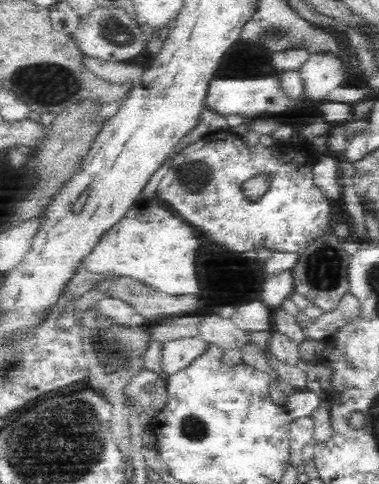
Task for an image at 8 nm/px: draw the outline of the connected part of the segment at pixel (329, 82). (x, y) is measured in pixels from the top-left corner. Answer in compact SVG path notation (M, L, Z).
M310 55L298 74L304 100L326 100L330 92L344 84L341 62L330 55Z

